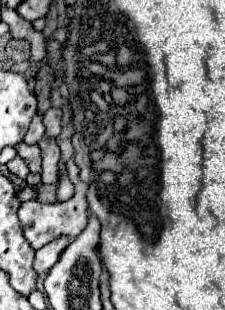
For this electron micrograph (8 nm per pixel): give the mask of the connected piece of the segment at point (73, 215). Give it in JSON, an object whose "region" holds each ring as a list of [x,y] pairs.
{"region":[[[74,158],[66,162],[66,169],[69,179],[75,188],[75,196],[73,196],[71,200],[67,200],[67,202],[55,202],[55,204],[43,204],[43,202],[39,202],[39,200],[31,200],[31,202],[23,202],[21,208],[19,208],[19,220],[23,220],[23,222],[21,222],[21,224],[23,224],[23,236],[27,238],[27,242],[31,244],[33,250],[43,248],[47,242],[51,242],[51,240],[57,238],[57,236],[75,238],[75,236],[79,236],[79,234],[85,230],[85,226],[87,226],[87,218],[89,218],[87,200],[85,200],[87,186],[85,186],[83,180],[79,178],[79,168]]]}

